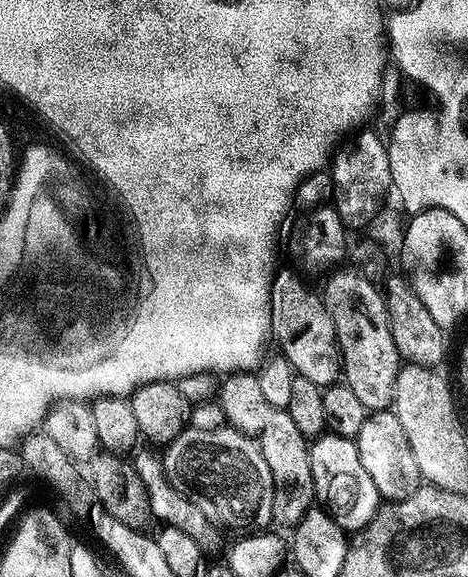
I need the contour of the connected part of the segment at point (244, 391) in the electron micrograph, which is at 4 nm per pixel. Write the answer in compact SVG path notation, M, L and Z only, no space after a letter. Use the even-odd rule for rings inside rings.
M238 372L228 375L220 383L219 401L226 423L257 441L263 452L263 460L267 460L267 468L271 468L273 486L277 489L276 521L288 528L296 527L315 501L307 437L296 428L285 408L271 404L263 397L263 388L259 388L256 373Z

